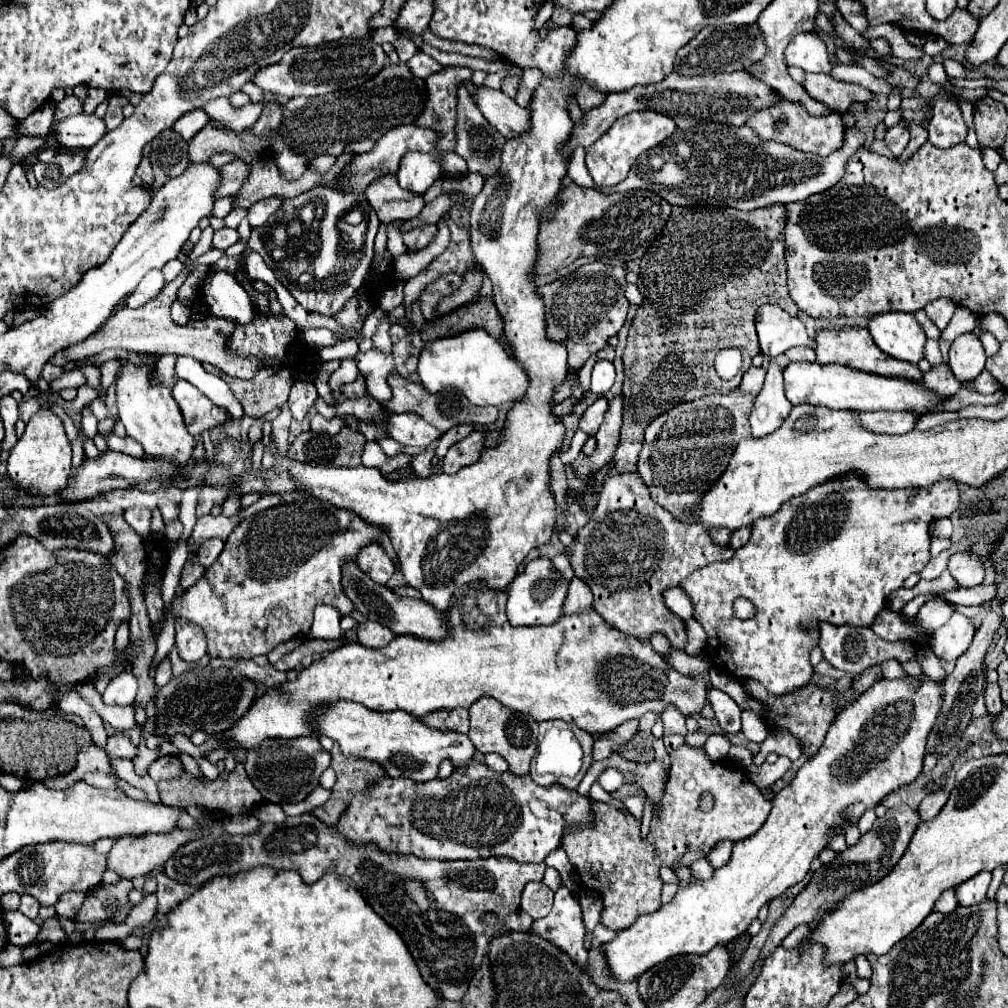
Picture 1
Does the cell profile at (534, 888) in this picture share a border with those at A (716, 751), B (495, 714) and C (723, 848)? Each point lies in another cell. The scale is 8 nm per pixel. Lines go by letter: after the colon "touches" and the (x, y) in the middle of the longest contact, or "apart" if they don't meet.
A: apart
B: apart
C: apart

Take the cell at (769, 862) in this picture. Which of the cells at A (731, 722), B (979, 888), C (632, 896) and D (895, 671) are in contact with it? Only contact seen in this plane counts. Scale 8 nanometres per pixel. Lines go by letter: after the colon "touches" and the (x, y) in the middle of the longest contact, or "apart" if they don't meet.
A: apart
B: apart
C: touches (759, 827)
D: touches (894, 678)

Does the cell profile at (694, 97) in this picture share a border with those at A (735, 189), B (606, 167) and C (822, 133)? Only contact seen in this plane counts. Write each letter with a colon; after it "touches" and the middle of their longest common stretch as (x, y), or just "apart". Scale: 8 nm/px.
A: touches (724, 124)
B: touches (632, 112)
C: touches (762, 108)

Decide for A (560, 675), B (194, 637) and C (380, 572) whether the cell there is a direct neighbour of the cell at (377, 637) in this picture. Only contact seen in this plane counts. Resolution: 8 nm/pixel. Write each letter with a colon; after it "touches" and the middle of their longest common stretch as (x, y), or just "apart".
A: touches (374, 648)
B: apart
C: apart

